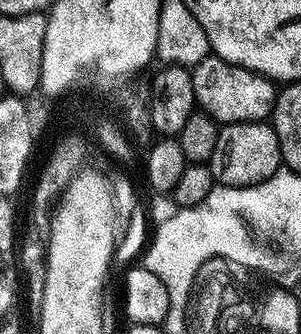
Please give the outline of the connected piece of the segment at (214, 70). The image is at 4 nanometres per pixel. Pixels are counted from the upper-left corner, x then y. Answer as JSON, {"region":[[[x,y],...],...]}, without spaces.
{"region":[[[215,56],[203,58],[191,67],[195,105],[209,114],[218,124],[230,122],[262,122],[271,119],[278,93],[277,83],[263,78],[238,64],[230,64]]]}

